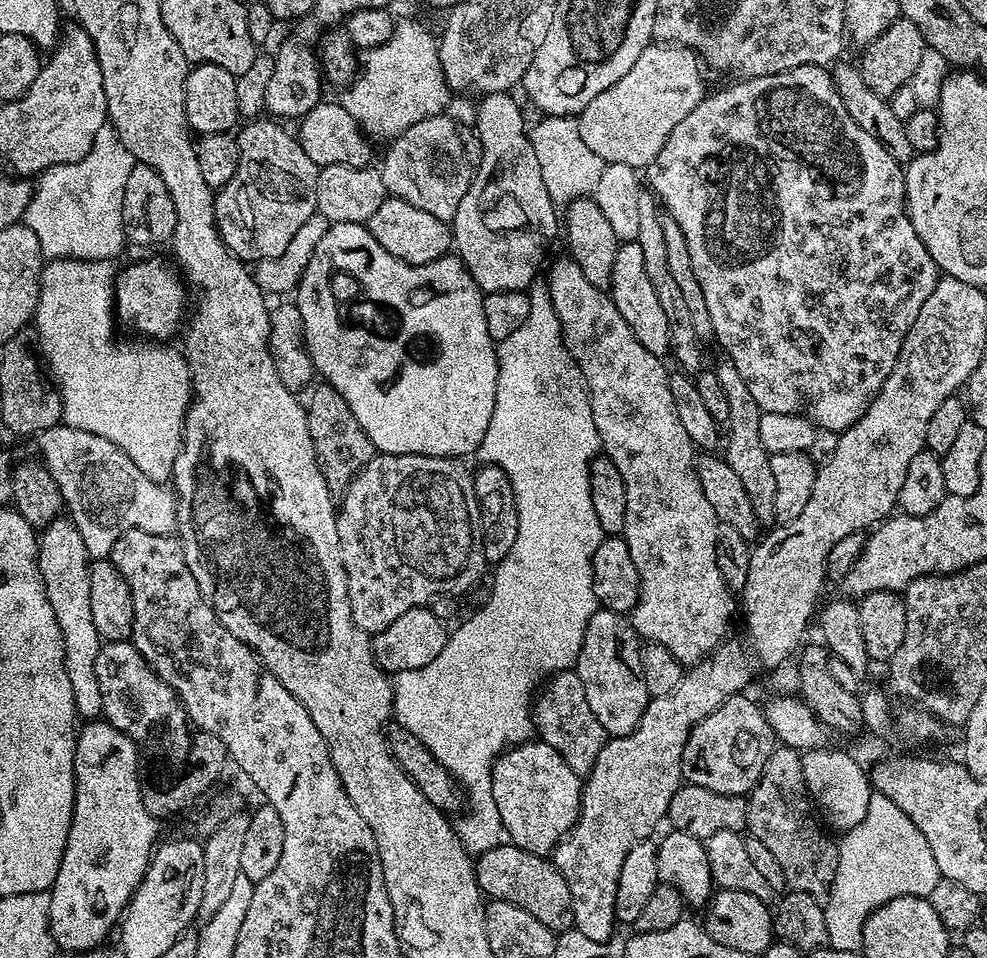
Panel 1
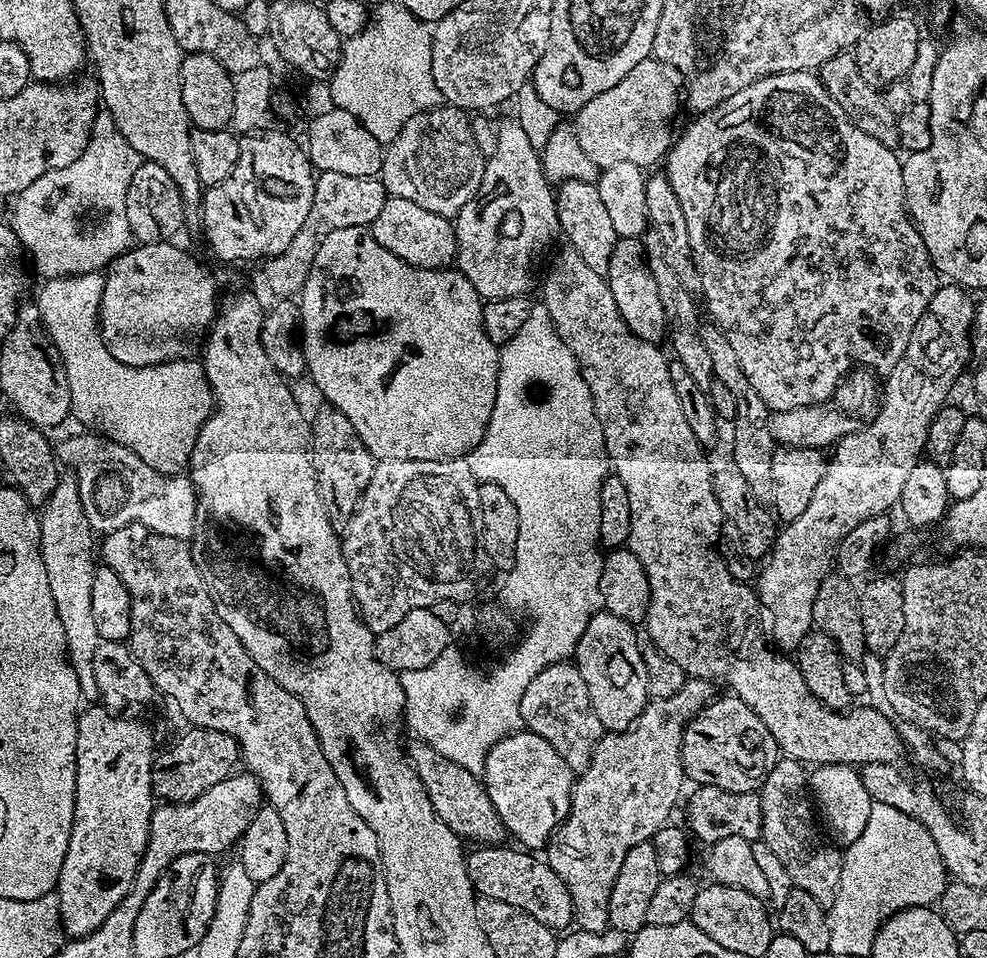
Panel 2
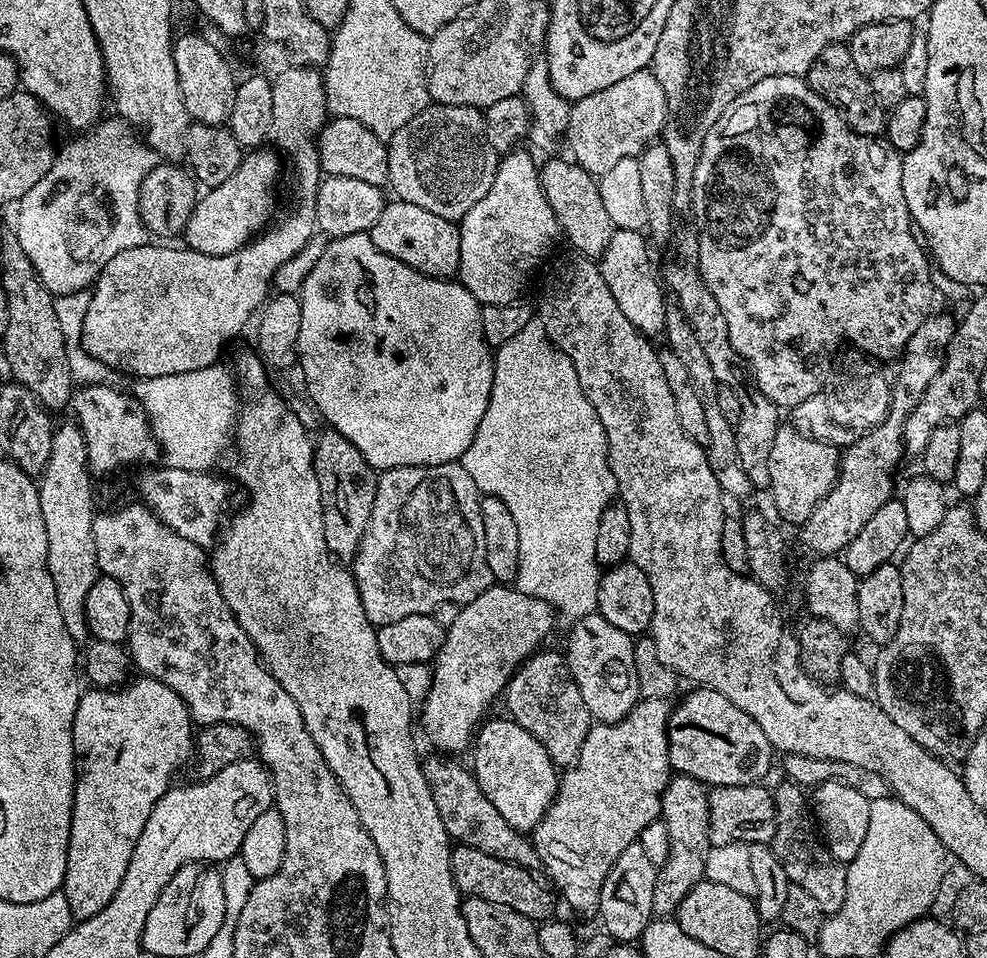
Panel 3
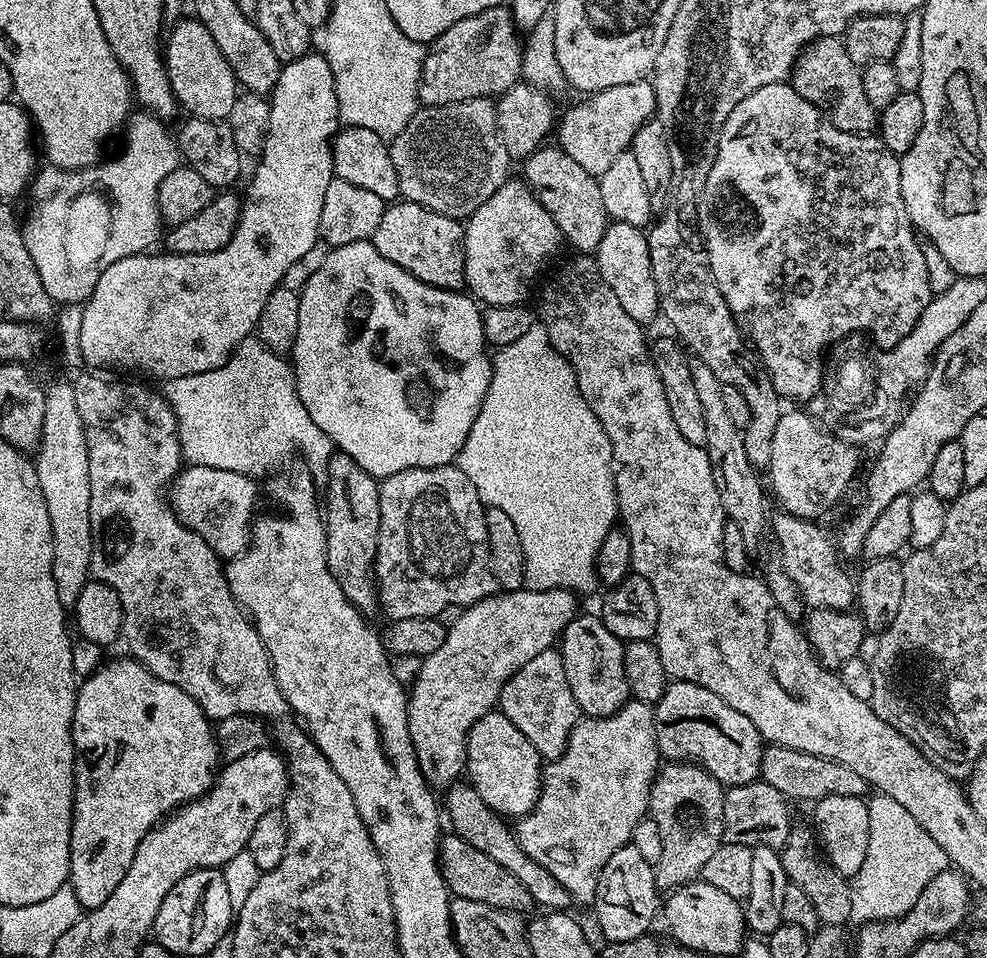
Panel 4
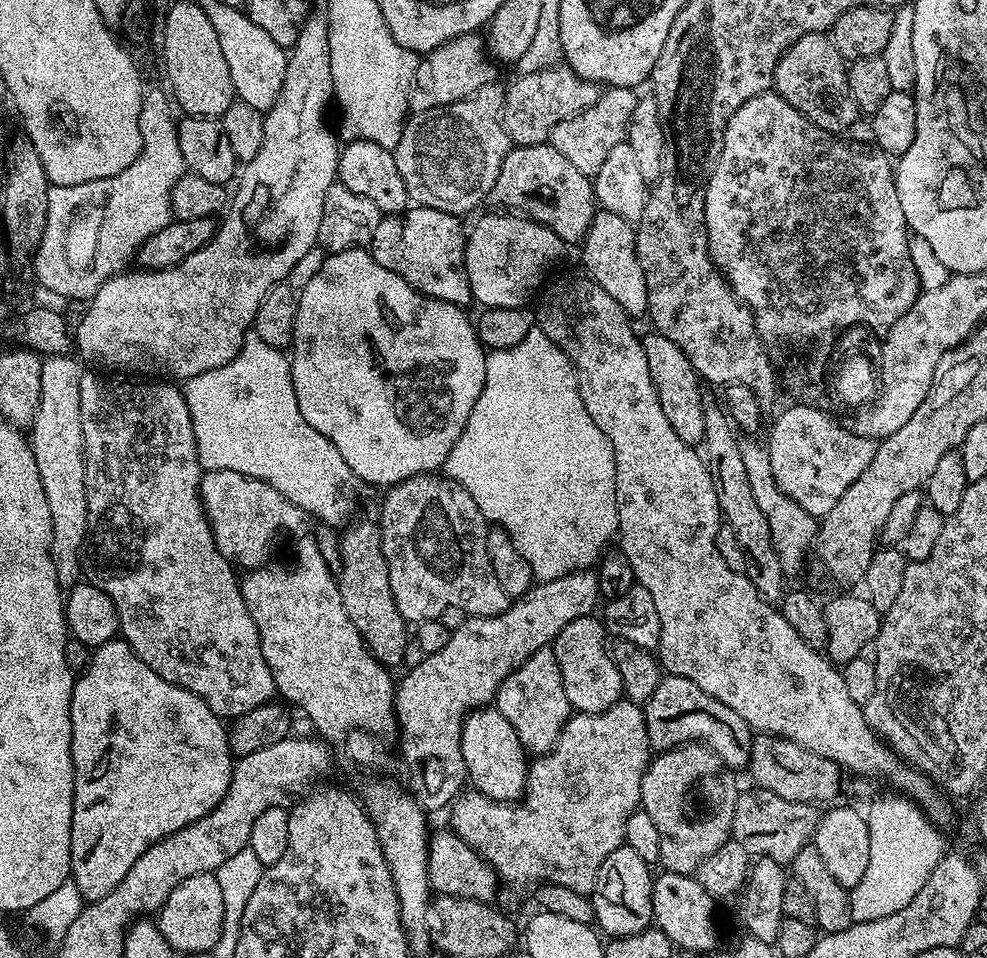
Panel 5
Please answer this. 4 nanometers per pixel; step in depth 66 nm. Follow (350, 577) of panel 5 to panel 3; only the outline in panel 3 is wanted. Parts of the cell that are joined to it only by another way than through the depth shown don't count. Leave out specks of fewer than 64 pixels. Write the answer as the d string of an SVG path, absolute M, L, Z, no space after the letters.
M324 430L320 440L318 436L315 441L312 465L322 494L326 544L337 561L351 562L356 558L356 551L366 534L370 514L374 510L377 469L369 466L366 458L362 458L354 442L331 430Z

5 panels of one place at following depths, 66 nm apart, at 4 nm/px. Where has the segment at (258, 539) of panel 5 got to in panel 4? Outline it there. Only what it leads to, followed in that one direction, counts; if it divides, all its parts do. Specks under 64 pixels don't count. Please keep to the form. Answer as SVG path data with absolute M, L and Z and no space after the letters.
M214 466L183 467L167 489L172 515L194 530L225 561L235 560L247 550L256 512L256 484L250 476L234 470L214 470Z

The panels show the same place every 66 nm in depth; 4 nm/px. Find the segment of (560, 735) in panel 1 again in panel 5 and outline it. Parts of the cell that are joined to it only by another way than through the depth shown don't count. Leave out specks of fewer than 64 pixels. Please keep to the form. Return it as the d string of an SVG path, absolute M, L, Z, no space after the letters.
M551 647L538 650L514 670L502 682L496 692L495 708L514 726L514 734L529 754L551 752L558 742L568 719L573 716L572 703L566 698L566 686L562 686L562 674L558 670L558 658Z

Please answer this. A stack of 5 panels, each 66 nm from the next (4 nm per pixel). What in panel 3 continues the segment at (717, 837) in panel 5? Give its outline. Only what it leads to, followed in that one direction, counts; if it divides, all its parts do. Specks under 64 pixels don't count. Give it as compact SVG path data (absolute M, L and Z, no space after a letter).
M673 775L660 803L660 815L668 831L668 857L666 862L656 869L652 910L657 917L668 918L682 906L682 898L686 898L686 894L690 894L690 890L694 890L694 886L698 886L698 882L704 879L708 849L712 847L708 837L708 788L689 776Z

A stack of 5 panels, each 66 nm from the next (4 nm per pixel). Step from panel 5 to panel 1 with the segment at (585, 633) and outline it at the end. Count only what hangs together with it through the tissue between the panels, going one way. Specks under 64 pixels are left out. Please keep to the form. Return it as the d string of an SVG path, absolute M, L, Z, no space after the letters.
M600 608L586 626L584 645L574 671L578 678L582 678L586 702L590 702L594 718L602 722L609 737L625 736L635 730L648 705L650 697L646 690L646 678L642 678L641 647L642 641L627 615Z

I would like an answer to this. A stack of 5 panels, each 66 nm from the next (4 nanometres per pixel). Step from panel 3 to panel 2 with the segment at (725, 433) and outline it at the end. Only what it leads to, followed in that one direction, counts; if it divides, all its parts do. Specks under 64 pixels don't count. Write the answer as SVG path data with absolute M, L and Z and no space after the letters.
M653 230L644 233L644 252L648 255L648 265L650 274L654 274L654 283L658 286L658 295L662 301L662 314L664 315L664 326L666 329L666 344L672 347L671 355L694 377L694 382L698 386L707 389L712 383L714 377L712 374L712 363L710 362L710 353L706 351L706 346L702 342L702 319L700 312L696 309L697 299L678 282L678 277L674 275L674 270L670 270L670 265L662 254L662 241L658 234Z

